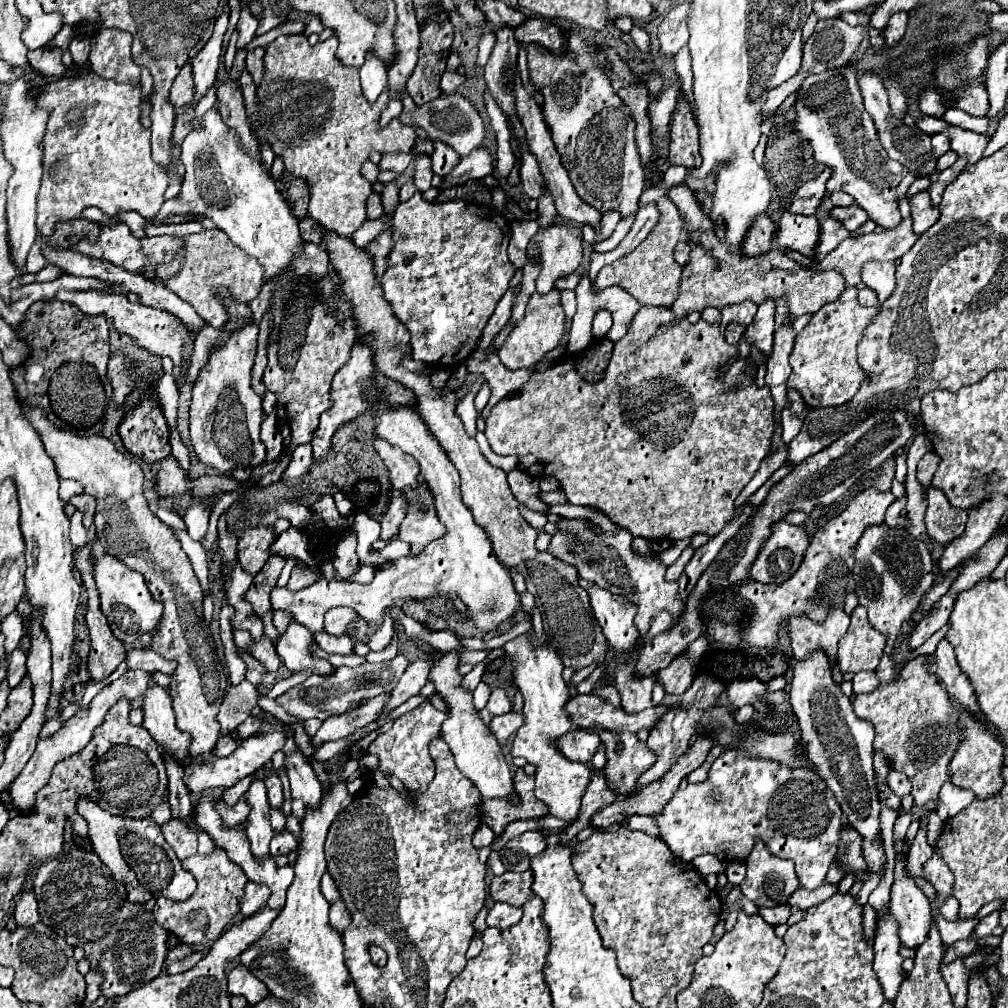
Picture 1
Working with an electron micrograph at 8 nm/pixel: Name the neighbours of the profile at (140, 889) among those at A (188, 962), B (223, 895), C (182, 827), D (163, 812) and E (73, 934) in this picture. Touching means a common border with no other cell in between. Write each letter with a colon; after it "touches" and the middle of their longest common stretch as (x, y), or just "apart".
A: apart
B: touches (193, 891)
C: touches (169, 844)
D: touches (155, 821)
E: touches (115, 878)

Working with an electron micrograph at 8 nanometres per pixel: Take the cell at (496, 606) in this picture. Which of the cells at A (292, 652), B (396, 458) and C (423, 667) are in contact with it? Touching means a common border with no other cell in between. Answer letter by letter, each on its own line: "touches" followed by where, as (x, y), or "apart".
A: touches (304, 625)
B: touches (401, 450)
C: apart

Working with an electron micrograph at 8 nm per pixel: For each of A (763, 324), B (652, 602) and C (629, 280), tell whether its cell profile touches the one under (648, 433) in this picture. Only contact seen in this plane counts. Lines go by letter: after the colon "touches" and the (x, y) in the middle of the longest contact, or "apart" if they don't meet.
A: touches (737, 353)
B: touches (628, 530)
C: touches (656, 305)

